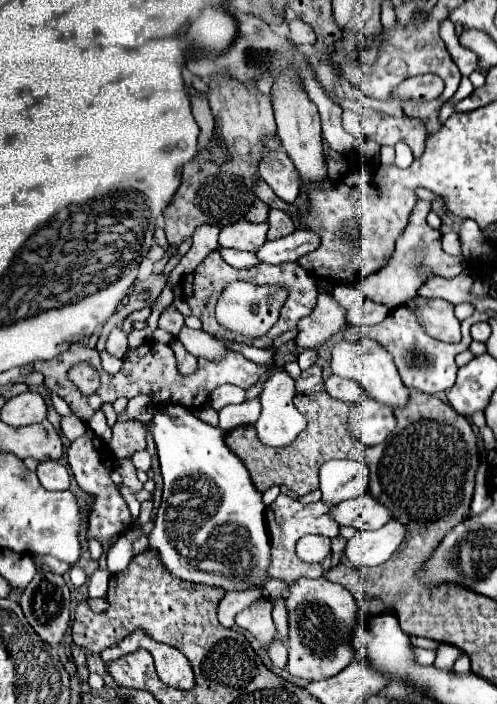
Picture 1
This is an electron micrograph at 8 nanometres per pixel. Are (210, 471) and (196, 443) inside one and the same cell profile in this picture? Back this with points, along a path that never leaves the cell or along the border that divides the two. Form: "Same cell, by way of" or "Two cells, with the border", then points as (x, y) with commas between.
Same cell, by way of (199, 457)

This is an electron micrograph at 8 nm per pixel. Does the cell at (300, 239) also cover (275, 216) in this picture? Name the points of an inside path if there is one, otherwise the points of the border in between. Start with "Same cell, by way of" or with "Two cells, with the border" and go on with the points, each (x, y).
Two cells, with the border (267, 239), (275, 240), (276, 238), (283, 238), (284, 236), (289, 236), (292, 232), (294, 232), (294, 230), (297, 230)

